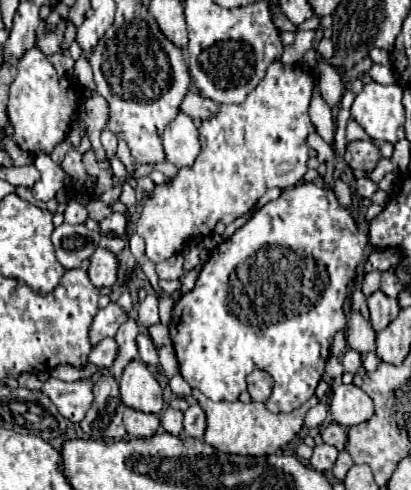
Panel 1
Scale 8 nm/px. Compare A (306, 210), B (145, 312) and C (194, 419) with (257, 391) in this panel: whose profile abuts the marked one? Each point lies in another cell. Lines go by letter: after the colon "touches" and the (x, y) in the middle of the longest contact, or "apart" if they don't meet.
A: touches (268, 374)
B: apart
C: apart

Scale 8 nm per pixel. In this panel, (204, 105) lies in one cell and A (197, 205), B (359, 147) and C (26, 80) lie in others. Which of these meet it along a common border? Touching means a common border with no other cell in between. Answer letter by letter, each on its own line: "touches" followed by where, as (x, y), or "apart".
A: touches (212, 117)
B: apart
C: apart

